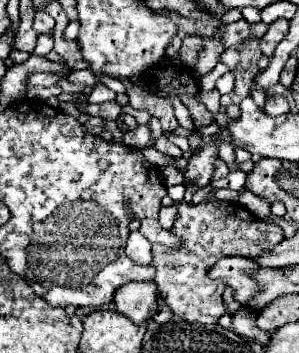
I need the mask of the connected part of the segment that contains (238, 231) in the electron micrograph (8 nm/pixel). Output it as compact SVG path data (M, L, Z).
M202 201L202 203L178 203L178 219L172 233L178 235L180 245L164 247L152 245L152 267L156 269L154 283L158 285L160 297L172 309L174 315L184 321L198 321L202 325L218 323L228 313L222 299L226 285L220 279L208 279L210 267L224 257L256 257L260 251L270 251L282 241L282 229L264 221L256 221L248 209L230 201Z

